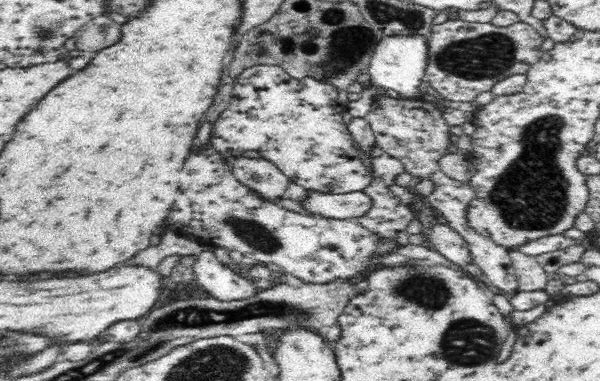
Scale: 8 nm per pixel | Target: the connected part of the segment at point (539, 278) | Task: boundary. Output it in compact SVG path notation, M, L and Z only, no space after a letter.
M511 250L510 259L517 276L517 292L541 291L545 289L548 283L548 273L536 262L535 256Z

